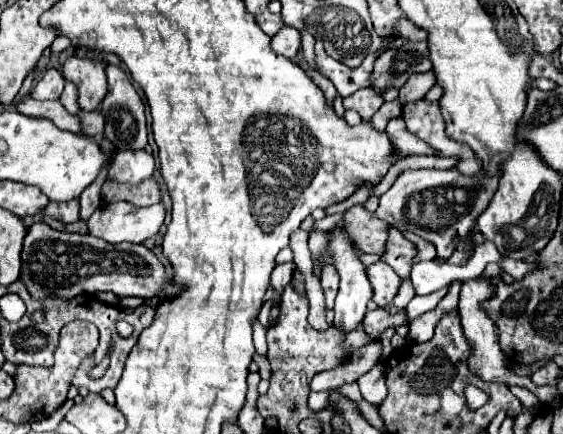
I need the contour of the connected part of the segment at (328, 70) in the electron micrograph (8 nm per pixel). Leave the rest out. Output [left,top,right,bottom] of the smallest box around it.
[315,40,383,98]

